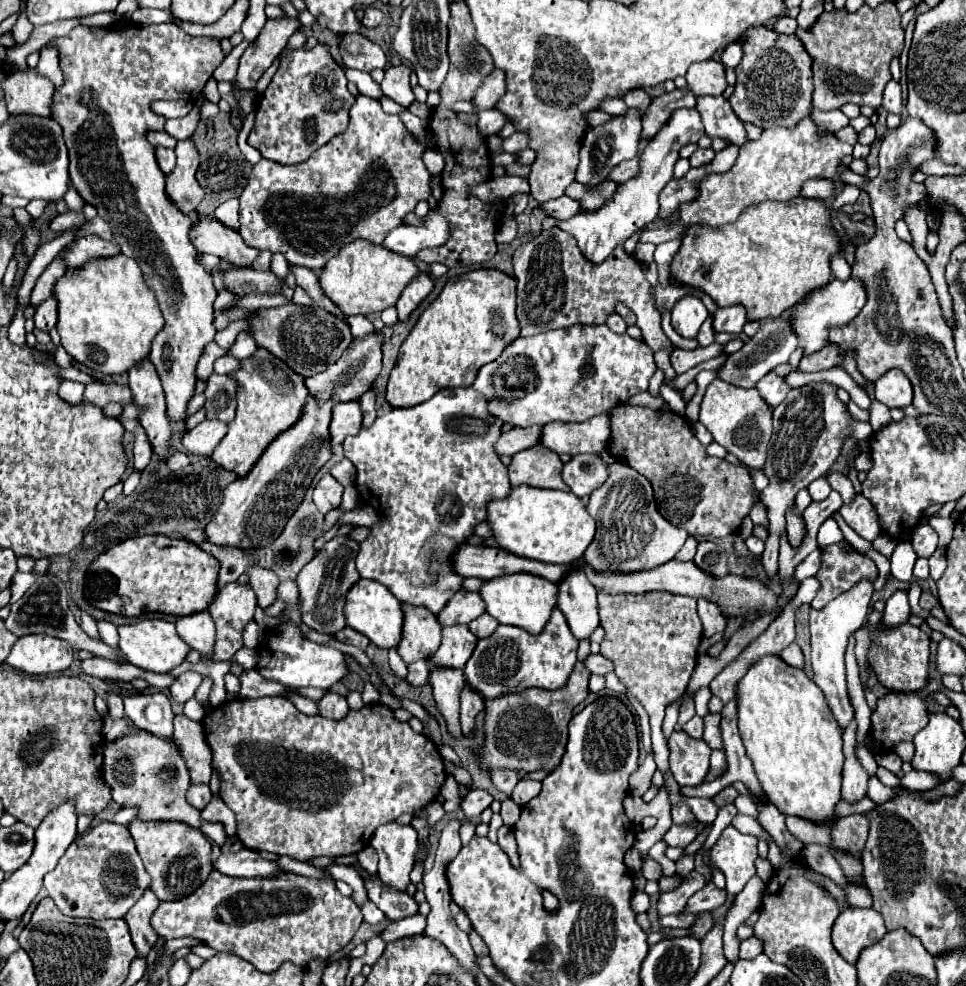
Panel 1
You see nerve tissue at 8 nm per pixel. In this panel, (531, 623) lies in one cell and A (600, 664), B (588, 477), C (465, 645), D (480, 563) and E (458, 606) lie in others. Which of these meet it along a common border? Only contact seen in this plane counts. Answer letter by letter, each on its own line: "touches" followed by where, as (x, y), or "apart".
A: apart
B: apart
C: apart
D: touches (525, 572)
E: touches (483, 601)

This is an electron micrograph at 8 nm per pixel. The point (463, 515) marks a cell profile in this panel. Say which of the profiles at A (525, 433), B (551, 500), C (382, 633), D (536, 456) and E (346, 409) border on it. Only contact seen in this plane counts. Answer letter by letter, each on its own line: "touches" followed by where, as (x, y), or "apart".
A: touches (494, 445)
B: touches (495, 499)
C: touches (385, 586)
D: touches (508, 477)
E: touches (351, 435)

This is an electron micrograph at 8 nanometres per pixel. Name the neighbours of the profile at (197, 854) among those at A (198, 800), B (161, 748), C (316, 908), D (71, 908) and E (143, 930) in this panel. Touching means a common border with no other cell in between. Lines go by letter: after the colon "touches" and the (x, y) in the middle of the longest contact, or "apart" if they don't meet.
A: apart
B: touches (169, 821)
C: touches (191, 893)
D: touches (139, 856)
E: touches (154, 894)

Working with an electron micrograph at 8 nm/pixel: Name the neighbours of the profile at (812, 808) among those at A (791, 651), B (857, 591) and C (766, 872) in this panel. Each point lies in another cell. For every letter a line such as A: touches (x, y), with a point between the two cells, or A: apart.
A: touches (787, 663)
B: touches (827, 704)
C: apart

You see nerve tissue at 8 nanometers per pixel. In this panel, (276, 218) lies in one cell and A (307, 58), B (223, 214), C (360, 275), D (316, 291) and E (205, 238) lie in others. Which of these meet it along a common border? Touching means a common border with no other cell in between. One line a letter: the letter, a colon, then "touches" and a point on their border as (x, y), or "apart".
A: touches (316, 148)
B: touches (238, 214)
C: touches (347, 245)
D: touches (304, 266)
E: touches (246, 242)

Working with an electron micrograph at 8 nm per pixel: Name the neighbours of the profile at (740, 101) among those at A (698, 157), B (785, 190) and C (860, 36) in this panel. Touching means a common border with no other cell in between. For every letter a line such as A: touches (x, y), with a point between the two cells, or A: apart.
A: apart
B: touches (787, 127)
C: touches (811, 66)

